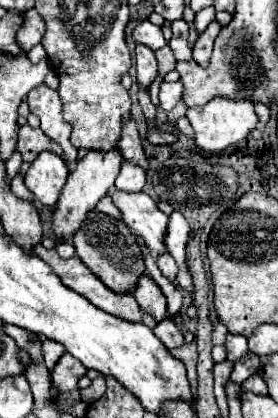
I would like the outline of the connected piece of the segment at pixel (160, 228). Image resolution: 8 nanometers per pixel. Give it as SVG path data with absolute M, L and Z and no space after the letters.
M111 190L109 192L113 196L115 206L123 212L123 220L125 224L145 240L147 248L159 256L163 252L167 252L165 246L165 234L167 234L167 224L169 224L169 216L163 214L155 200L145 194L145 192L137 192L137 194L127 194L121 190Z

